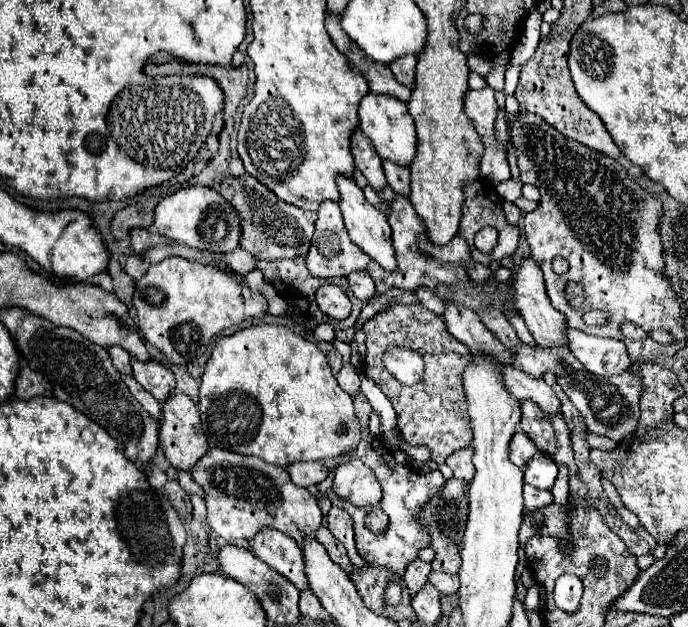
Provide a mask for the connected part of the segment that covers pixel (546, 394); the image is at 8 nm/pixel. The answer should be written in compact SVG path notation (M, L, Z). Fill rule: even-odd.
M511 365L501 367L501 379L505 379L507 391L523 401L523 399L533 399L537 405L541 405L549 413L561 413L559 411L559 399L553 393L553 389L543 381L543 379L533 379L519 369L513 369Z

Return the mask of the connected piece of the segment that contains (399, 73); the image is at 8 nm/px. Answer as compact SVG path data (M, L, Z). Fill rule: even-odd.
M405 55L395 59L389 67L393 71L393 75L397 77L397 81L401 81L407 87L413 87L415 81L415 65L417 65L417 57L415 55Z

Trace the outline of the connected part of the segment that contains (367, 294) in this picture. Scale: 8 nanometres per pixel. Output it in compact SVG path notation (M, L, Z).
M367 271L349 273L347 283L349 283L349 289L355 293L355 297L361 301L369 301L375 295L375 285L373 285L373 279L369 277Z

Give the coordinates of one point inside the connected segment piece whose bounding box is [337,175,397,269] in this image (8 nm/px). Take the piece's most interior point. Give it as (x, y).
(368, 228)

